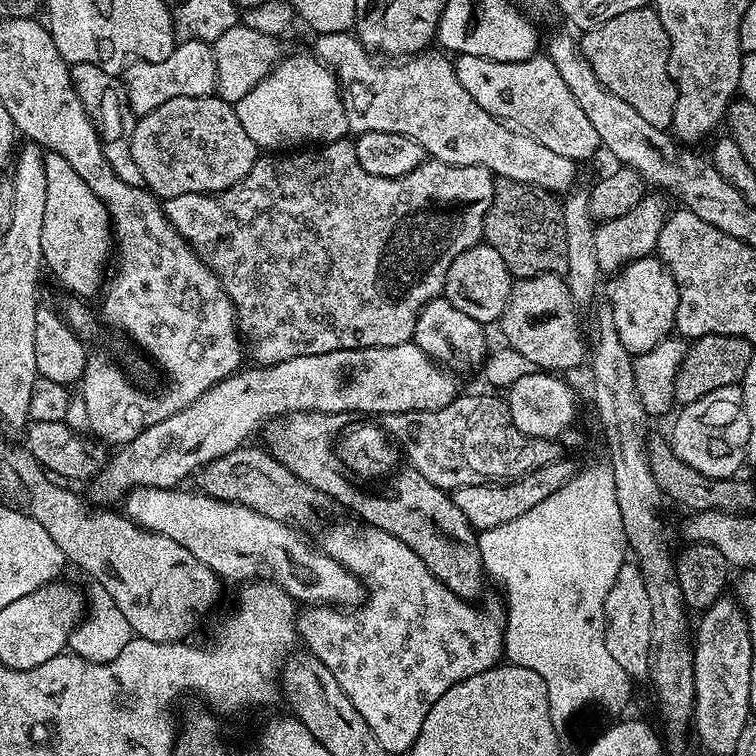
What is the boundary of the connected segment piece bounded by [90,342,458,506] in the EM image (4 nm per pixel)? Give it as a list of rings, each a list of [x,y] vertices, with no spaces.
[[[415,342],[407,344],[399,344],[398,346],[382,346],[381,348],[355,348],[354,350],[334,350],[330,354],[306,354],[302,358],[290,358],[286,362],[278,362],[277,364],[265,364],[263,366],[245,367],[243,370],[234,372],[227,376],[222,382],[218,382],[214,386],[210,386],[210,390],[206,390],[206,394],[202,394],[194,402],[190,402],[190,406],[186,406],[178,414],[170,414],[170,418],[164,419],[163,422],[154,422],[154,426],[150,426],[146,430],[142,430],[142,434],[138,434],[138,438],[134,438],[130,442],[119,445],[109,455],[108,464],[103,470],[92,477],[90,487],[92,487],[91,503],[96,506],[112,506],[115,502],[123,501],[128,493],[133,492],[135,488],[174,488],[183,485],[183,480],[188,475],[195,473],[197,470],[209,464],[212,460],[222,458],[226,454],[230,454],[234,450],[245,447],[247,436],[254,432],[259,433],[269,420],[274,420],[278,416],[285,415],[290,412],[346,412],[355,414],[355,412],[376,412],[375,414],[383,414],[385,412],[400,411],[434,411],[440,410],[450,401],[456,399],[458,389],[456,389],[457,377],[453,375],[449,369],[441,366],[437,361],[431,360]]]

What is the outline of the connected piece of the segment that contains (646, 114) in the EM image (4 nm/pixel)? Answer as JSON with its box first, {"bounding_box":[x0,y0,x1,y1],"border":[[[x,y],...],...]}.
{"bounding_box":[578,7,676,130],"border":[[[655,7],[630,10],[610,18],[610,22],[585,31],[578,40],[580,53],[586,58],[598,76],[598,82],[606,86],[622,102],[634,106],[650,126],[668,130],[672,126],[676,81],[670,74],[670,41]]]}

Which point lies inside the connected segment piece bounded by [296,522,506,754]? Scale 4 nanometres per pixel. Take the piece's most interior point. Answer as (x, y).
(412, 638)

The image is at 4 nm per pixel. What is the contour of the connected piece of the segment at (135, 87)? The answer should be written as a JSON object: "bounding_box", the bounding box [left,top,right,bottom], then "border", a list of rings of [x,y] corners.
{"bounding_box":[122,41,216,118],"border":[[[179,41],[176,49],[162,62],[138,60],[128,65],[122,73],[122,83],[128,95],[128,104],[137,118],[158,110],[170,98],[210,96],[216,90],[216,67],[211,43]]]}

